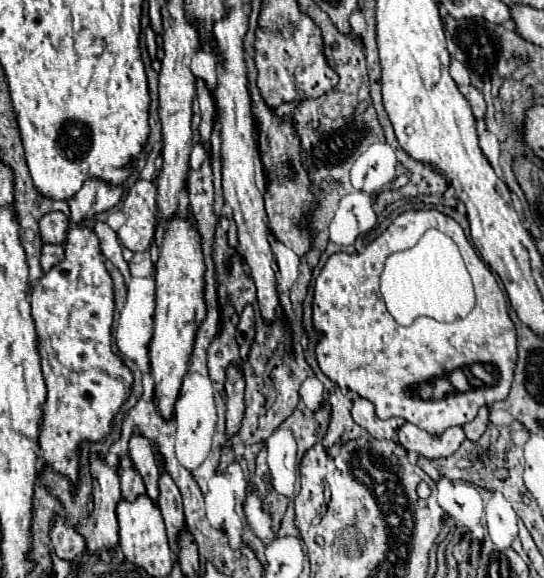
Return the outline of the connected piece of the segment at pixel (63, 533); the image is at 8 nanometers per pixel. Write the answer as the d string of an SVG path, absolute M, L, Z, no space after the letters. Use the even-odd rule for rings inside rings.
M61 516L53 518L53 528L49 532L49 538L55 554L63 560L71 562L77 556L81 556L85 550L85 538L75 528L67 528L65 518Z

